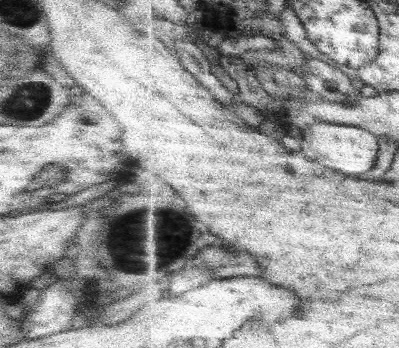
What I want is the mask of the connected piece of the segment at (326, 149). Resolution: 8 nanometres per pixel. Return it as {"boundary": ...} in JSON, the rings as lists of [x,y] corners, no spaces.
{"boundary":[[[319,123],[302,133],[302,150],[310,158],[323,164],[331,171],[368,179],[370,171],[376,167],[380,153],[380,137],[367,128],[331,123]]]}

